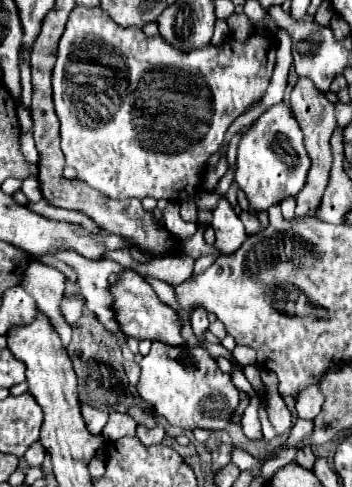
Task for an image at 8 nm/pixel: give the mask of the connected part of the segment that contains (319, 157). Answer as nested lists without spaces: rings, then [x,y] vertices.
[[[300,78],[298,84],[292,90],[290,106],[292,106],[292,112],[294,112],[298,124],[300,124],[302,132],[304,132],[304,144],[306,144],[306,150],[308,150],[310,160],[312,160],[312,166],[310,166],[310,172],[308,172],[308,178],[306,178],[306,188],[302,188],[302,192],[296,198],[296,214],[294,214],[294,218],[304,218],[304,216],[316,218],[316,210],[318,210],[322,194],[324,194],[324,190],[328,186],[330,168],[332,168],[330,136],[332,136],[332,132],[336,128],[334,104],[322,92],[318,92],[318,88],[314,88],[312,80]]]

